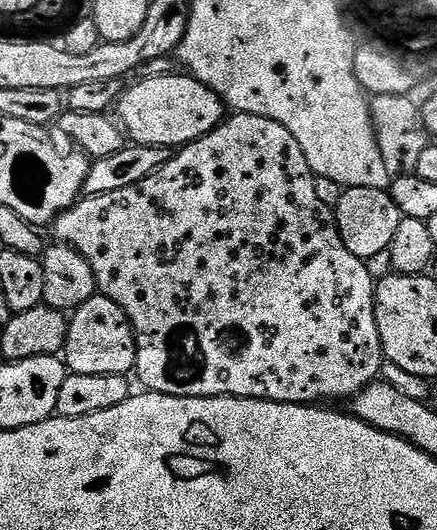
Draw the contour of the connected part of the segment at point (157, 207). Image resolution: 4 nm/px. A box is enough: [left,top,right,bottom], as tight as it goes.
[54,112,386,405]

